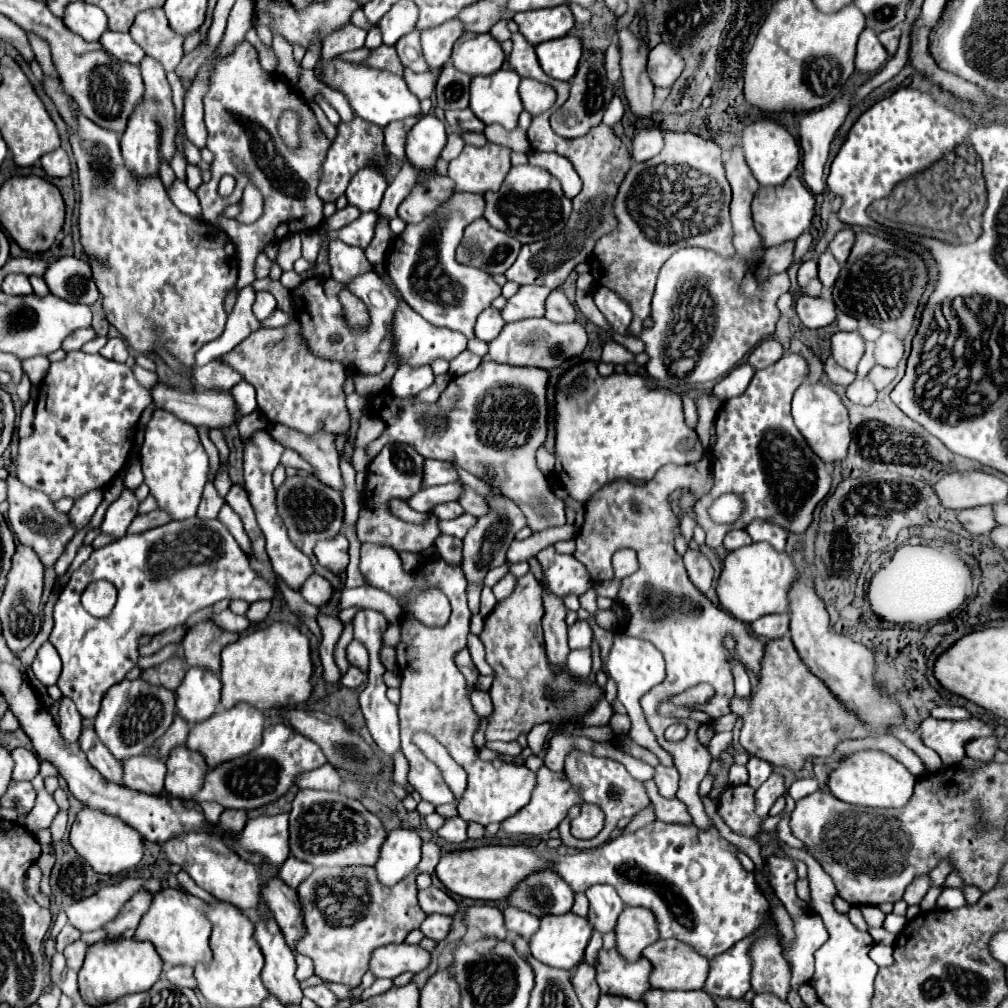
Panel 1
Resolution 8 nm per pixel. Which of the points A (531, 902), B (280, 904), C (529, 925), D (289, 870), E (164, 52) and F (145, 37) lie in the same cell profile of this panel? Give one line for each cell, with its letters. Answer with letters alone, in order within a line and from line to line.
A
B
C
D
E F

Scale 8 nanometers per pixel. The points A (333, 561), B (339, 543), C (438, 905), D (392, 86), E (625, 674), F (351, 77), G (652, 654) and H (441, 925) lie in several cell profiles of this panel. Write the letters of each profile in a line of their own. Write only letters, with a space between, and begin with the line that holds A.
A B
C
D F
E G
H

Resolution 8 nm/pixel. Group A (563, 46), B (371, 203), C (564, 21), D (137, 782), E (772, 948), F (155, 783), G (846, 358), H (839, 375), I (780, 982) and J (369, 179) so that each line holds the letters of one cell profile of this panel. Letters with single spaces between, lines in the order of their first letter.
A
B J
C
D F
E I
G
H

